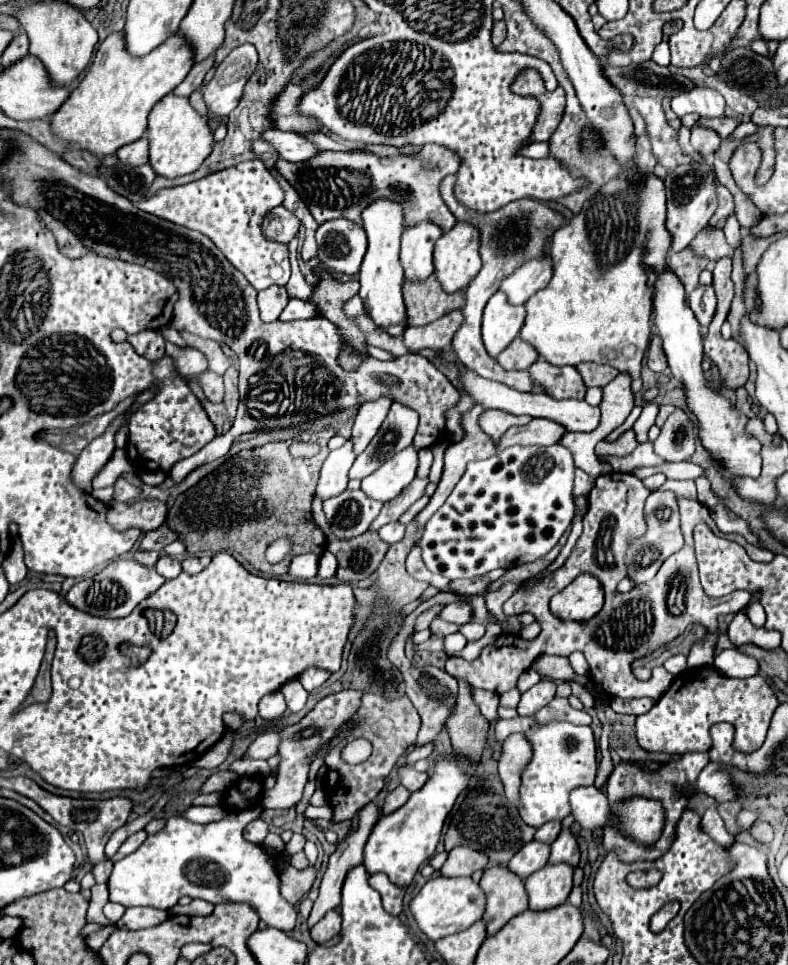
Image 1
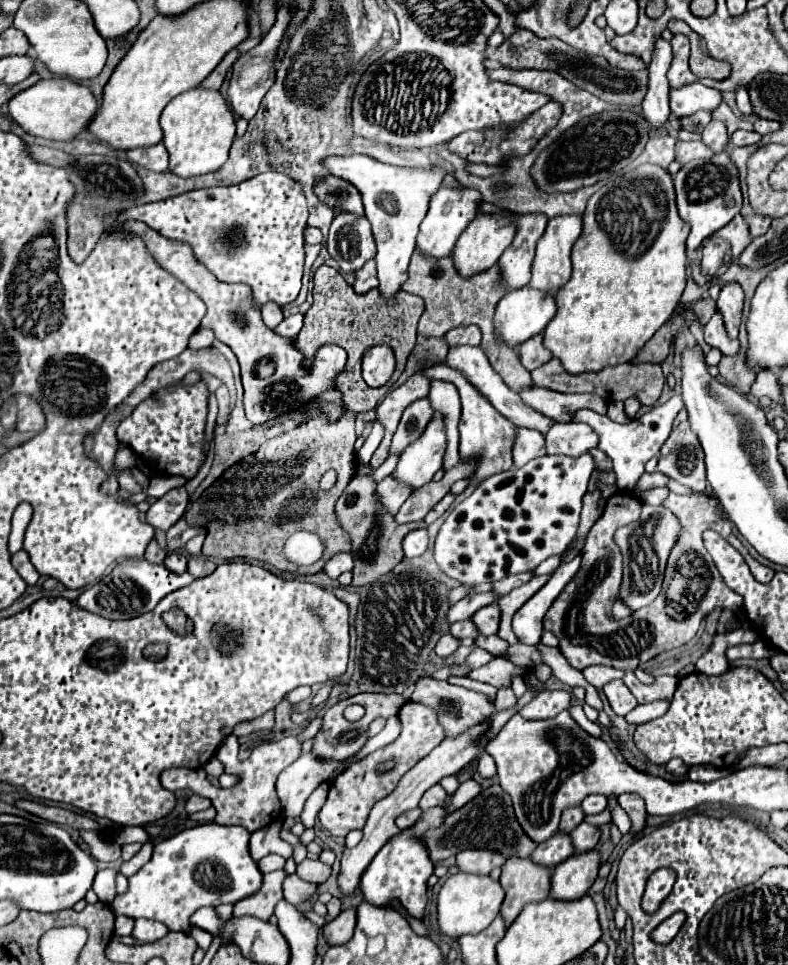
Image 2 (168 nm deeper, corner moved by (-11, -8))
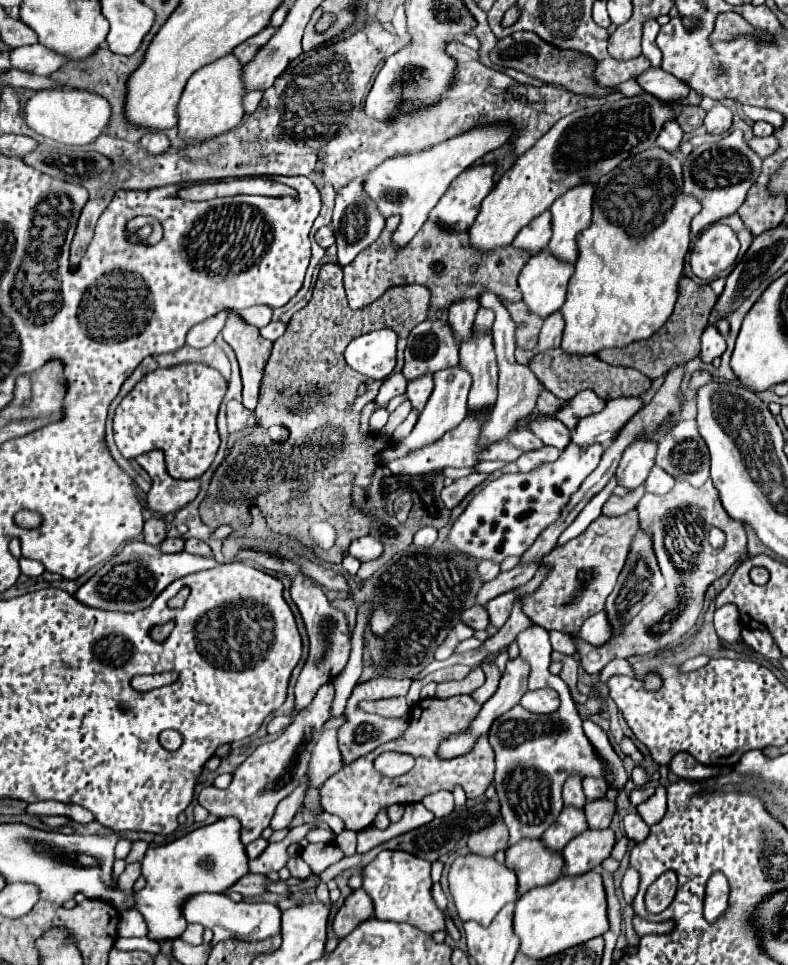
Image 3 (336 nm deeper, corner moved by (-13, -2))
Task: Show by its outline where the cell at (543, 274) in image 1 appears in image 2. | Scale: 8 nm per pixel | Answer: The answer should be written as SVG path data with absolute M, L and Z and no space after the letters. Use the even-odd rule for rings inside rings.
M563 215L563 217L553 217L537 243L537 255L531 265L531 281L529 287L537 289L547 295L555 295L571 277L571 249L581 233L581 217L577 215Z

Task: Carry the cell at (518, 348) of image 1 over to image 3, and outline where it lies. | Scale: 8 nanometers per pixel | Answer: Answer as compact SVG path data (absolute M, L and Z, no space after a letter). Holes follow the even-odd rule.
M559 311L551 313L545 323L543 329L539 333L539 343L537 343L537 351L545 351L545 349L553 349L561 345L561 337L563 337L563 329L565 329L565 319Z

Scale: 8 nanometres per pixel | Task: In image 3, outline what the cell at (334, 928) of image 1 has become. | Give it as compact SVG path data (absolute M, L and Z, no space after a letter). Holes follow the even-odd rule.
M357 889L345 899L341 909L337 911L337 915L333 919L333 931L341 939L341 937L349 935L359 923L367 921L371 915L373 915L371 897L363 889Z

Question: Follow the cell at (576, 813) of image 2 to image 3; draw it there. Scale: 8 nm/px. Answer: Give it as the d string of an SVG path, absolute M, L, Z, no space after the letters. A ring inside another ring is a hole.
M571 775L571 777L567 779L567 783L563 785L563 801L565 801L565 805L573 805L573 807L583 809L583 805L585 805L587 799L585 799L585 795L583 795L581 781L583 781L581 775Z

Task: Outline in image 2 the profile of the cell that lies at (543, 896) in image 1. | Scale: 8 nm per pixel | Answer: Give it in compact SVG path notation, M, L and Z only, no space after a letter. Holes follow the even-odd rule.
M579 853L571 855L567 861L553 869L551 877L551 899L557 901L577 901L581 899L593 881L597 879L599 871L599 853Z

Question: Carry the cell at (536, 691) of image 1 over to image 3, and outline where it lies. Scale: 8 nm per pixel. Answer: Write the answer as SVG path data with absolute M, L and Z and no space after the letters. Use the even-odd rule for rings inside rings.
M553 689L527 691L521 697L521 705L531 713L555 713L559 709L559 695Z

